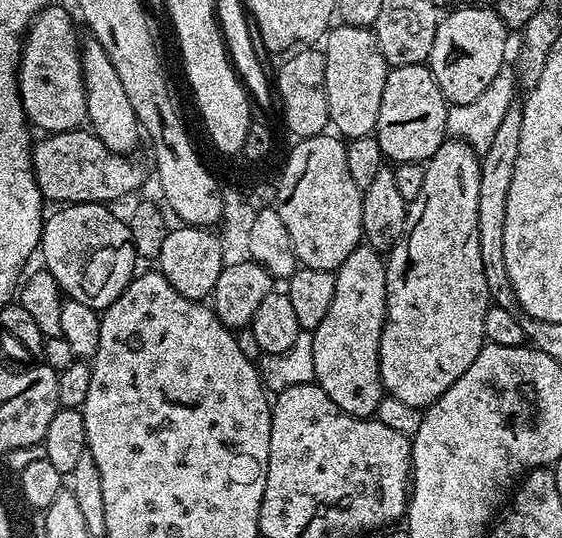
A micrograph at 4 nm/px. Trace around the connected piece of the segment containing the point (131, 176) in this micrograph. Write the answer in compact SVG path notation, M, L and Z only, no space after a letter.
M80 127L78 129L71 129L68 133L52 133L42 138L44 141L36 140L31 150L31 164L35 167L35 178L39 184L39 190L43 196L44 202L51 203L51 201L59 201L55 203L66 203L68 205L89 205L92 203L112 203L111 201L119 201L122 197L127 197L130 193L135 193L143 185L143 180L146 179L147 173L143 170L143 165L139 161L131 162L130 156L114 153L105 147L105 143L101 143L101 139L97 139L95 134L88 131L86 128Z

